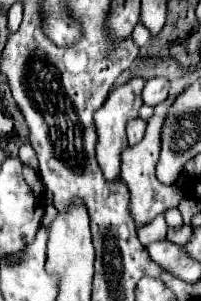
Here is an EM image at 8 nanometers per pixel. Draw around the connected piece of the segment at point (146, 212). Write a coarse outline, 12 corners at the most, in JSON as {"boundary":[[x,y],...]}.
{"boundary":[[177,95],[155,107],[141,143],[123,151],[135,227],[177,207],[183,193],[155,177],[161,131]]}

